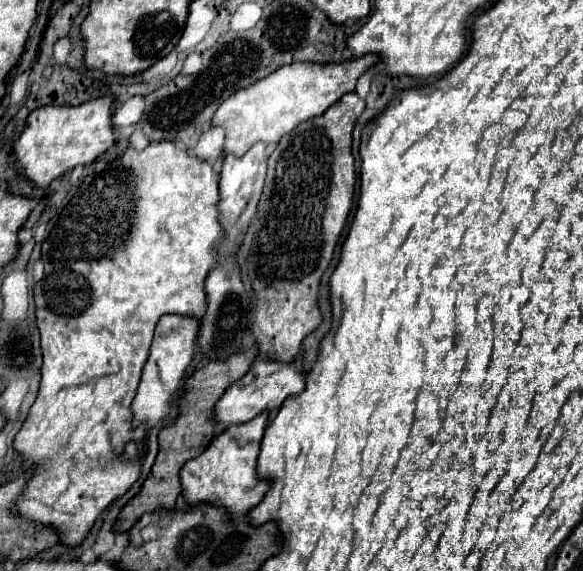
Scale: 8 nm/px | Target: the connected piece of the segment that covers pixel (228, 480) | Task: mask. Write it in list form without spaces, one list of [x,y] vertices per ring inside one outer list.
[[[262,413],[260,417],[244,425],[232,425],[224,429],[220,435],[216,435],[202,455],[198,455],[192,461],[186,461],[184,469],[180,471],[182,495],[186,503],[224,505],[224,509],[228,509],[232,517],[244,517],[252,507],[256,507],[262,501],[264,493],[268,491],[268,483],[258,481],[256,475],[256,459],[260,453],[260,441],[266,423],[268,423],[268,413]]]

